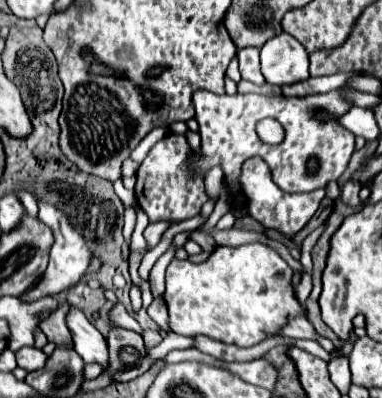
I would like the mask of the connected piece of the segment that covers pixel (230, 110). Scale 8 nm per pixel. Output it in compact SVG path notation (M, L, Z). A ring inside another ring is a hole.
M345 85L331 93L323 95L305 95L305 97L285 97L285 95L215 95L211 91L195 91L193 95L193 107L195 107L195 119L199 123L199 135L201 135L201 151L191 151L189 155L189 167L203 177L217 165L223 169L225 185L231 195L231 205L235 209L243 209L247 203L247 197L243 193L243 187L239 183L241 167L247 159L259 155L273 171L273 181L289 193L299 191L315 191L325 187L329 181L337 181L343 171L347 169L351 155L355 151L355 135L341 127L339 123L315 123L309 117L309 109L325 109L333 115L343 115L351 109L351 103L347 103L345 93L355 91L353 87ZM273 117L285 127L285 139L281 145L265 145L257 133L255 125L257 121ZM309 157L319 159L319 171L317 175L307 173L307 159Z

